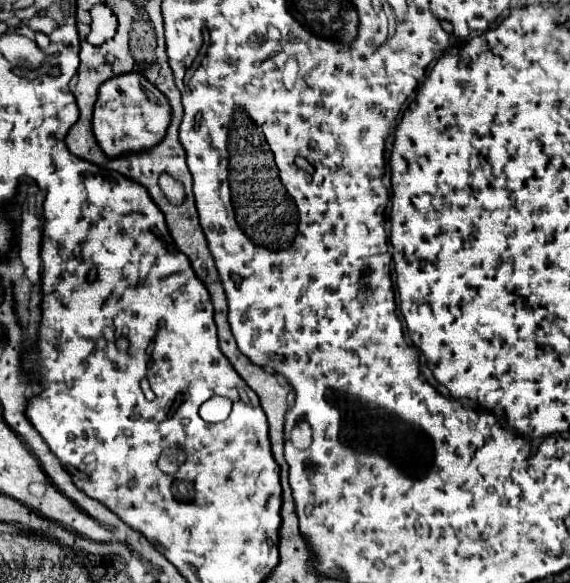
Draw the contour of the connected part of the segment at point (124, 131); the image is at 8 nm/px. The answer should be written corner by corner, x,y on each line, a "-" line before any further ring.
139,73
113,77
101,85
93,113
93,131
107,157
119,157
137,149
151,149
169,127
171,107
167,97

